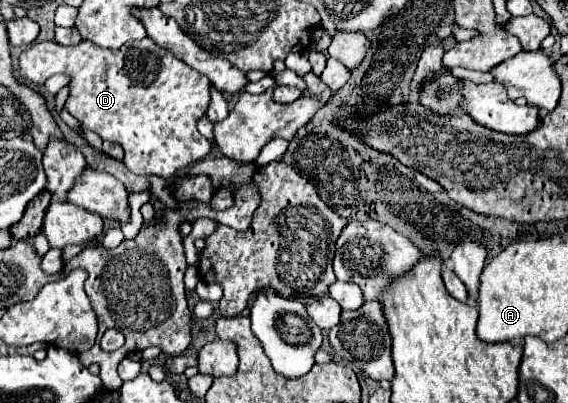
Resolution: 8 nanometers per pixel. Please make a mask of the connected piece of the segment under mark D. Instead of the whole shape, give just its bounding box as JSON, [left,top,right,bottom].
[20,37,210,179]

